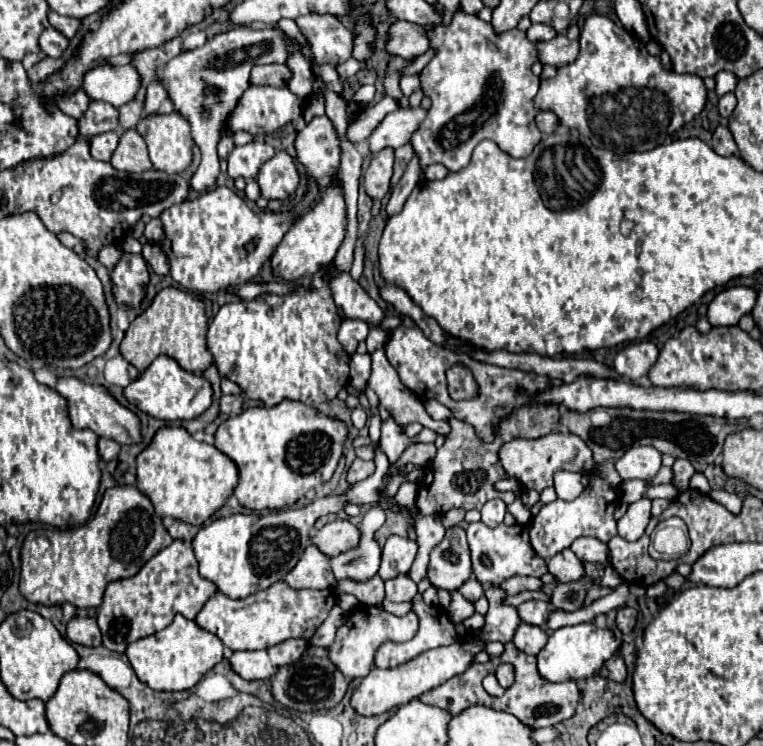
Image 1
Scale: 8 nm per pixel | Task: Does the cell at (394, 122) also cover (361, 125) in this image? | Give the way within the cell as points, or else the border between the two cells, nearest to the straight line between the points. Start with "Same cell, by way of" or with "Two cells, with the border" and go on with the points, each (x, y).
Two cells, with the border (368, 139), (370, 134), (380, 125), (380, 122), (390, 112), (394, 112), (394, 110), (400, 107)

